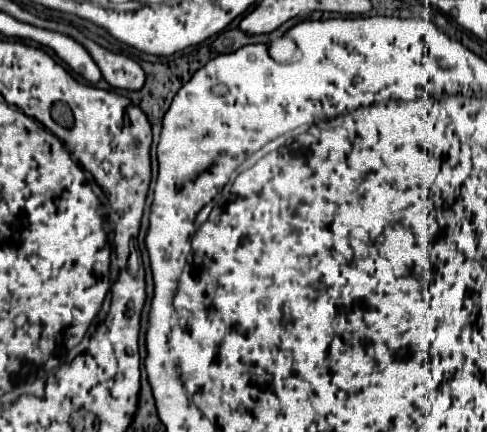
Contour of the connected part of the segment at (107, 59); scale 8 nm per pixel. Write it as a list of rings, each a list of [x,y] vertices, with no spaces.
[[[82,36],[80,42],[88,54],[94,58],[94,62],[98,64],[104,80],[112,86],[112,88],[120,88],[120,90],[142,90],[144,86],[144,70],[138,66],[138,62],[134,62],[132,58],[108,52],[104,48],[100,48],[98,44],[94,44],[92,40]]]

